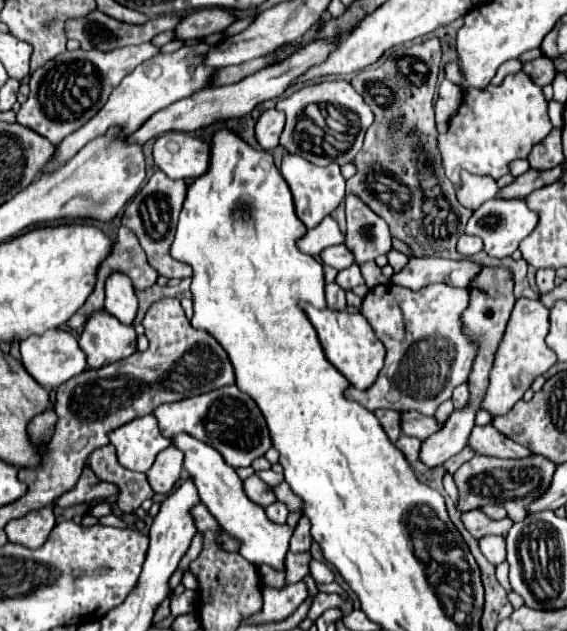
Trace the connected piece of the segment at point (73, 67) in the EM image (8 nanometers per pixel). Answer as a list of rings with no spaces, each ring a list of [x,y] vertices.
[[[151,43],[121,47],[117,51],[65,51],[31,73],[31,93],[27,103],[23,103],[17,112],[17,123],[31,127],[57,145],[65,135],[77,131],[105,105],[109,93],[123,81],[125,75],[157,53],[159,49]]]

